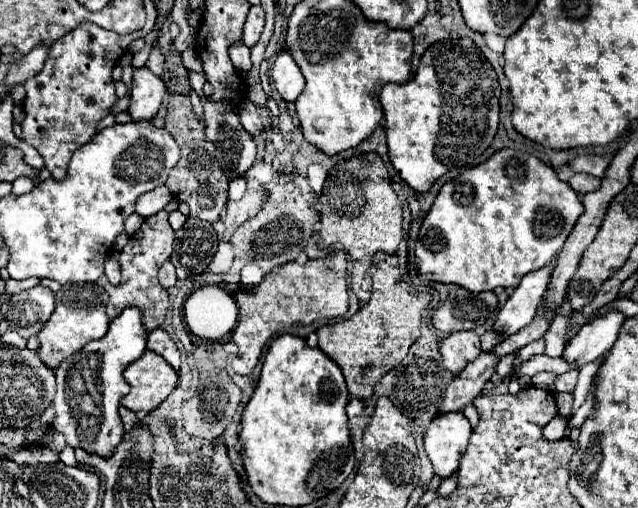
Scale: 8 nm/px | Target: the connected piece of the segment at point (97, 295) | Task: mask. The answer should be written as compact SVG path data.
M77 283L65 285L65 287L61 287L57 291L55 297L57 297L55 311L53 311L53 315L49 317L49 321L45 323L45 327L39 333L41 347L37 349L41 359L51 369L57 369L61 359L77 353L85 343L105 337L107 327L109 327L109 319L105 315L107 293L97 283L89 283L89 285L77 285Z

